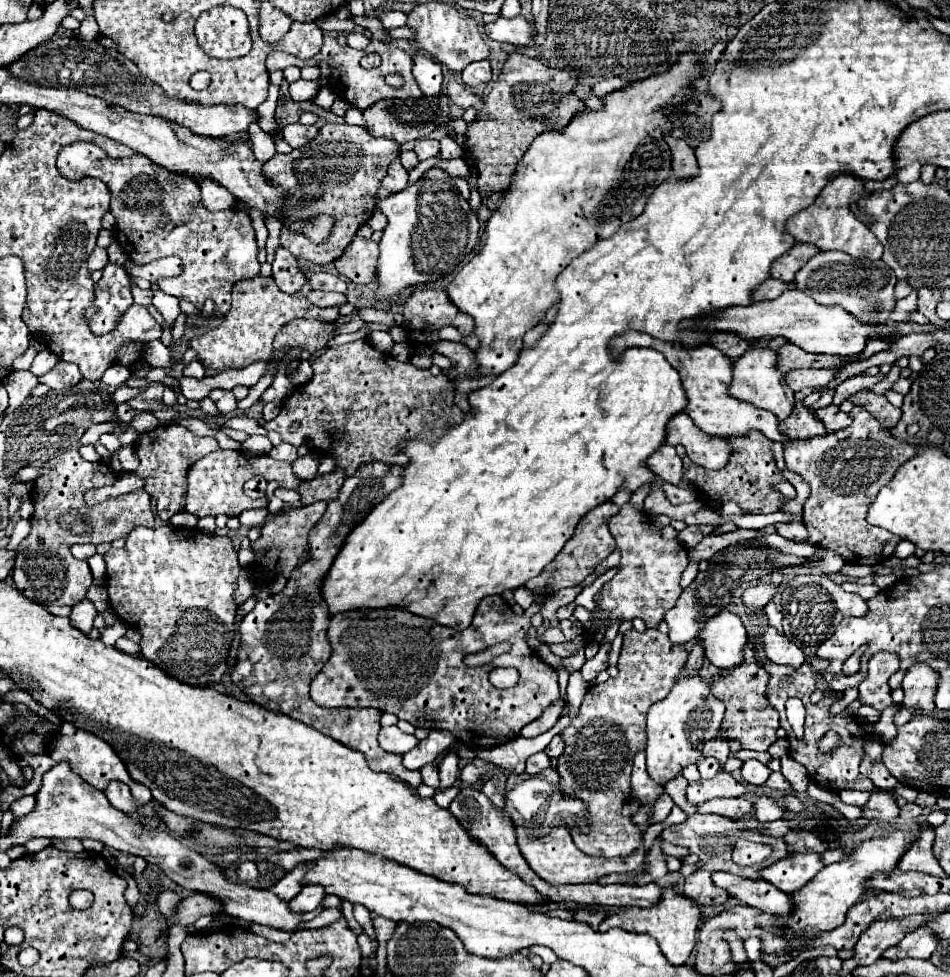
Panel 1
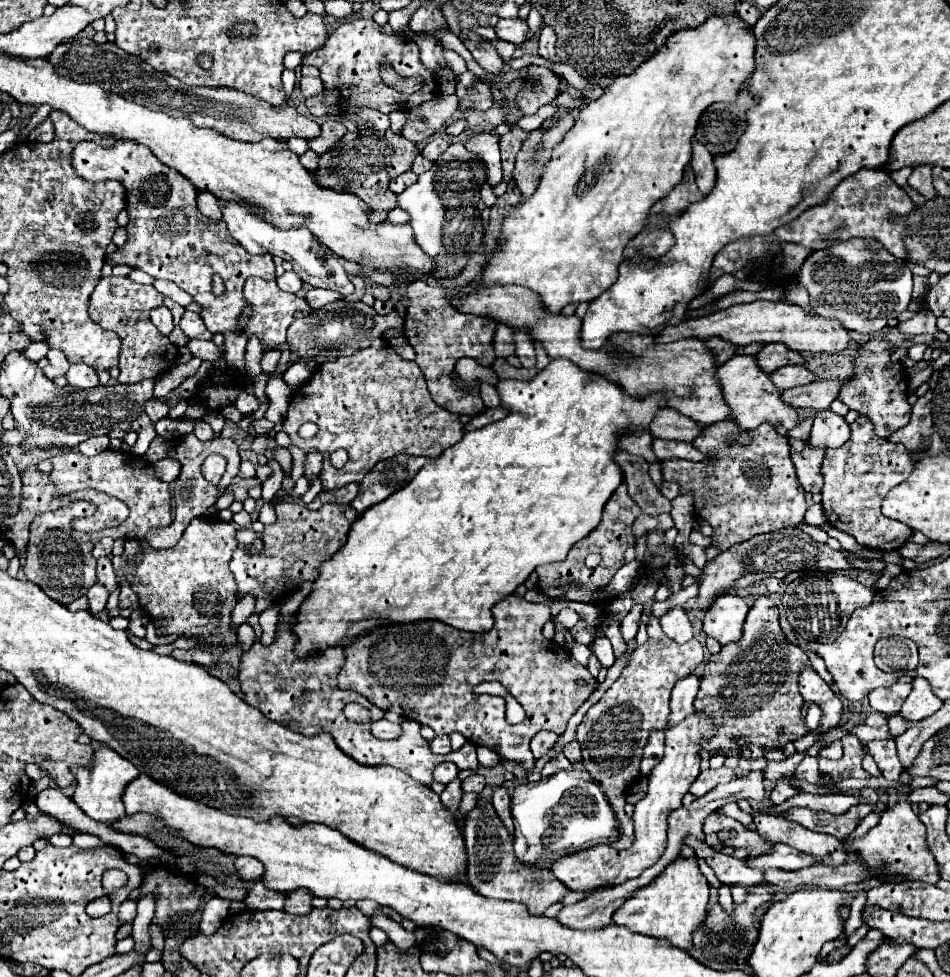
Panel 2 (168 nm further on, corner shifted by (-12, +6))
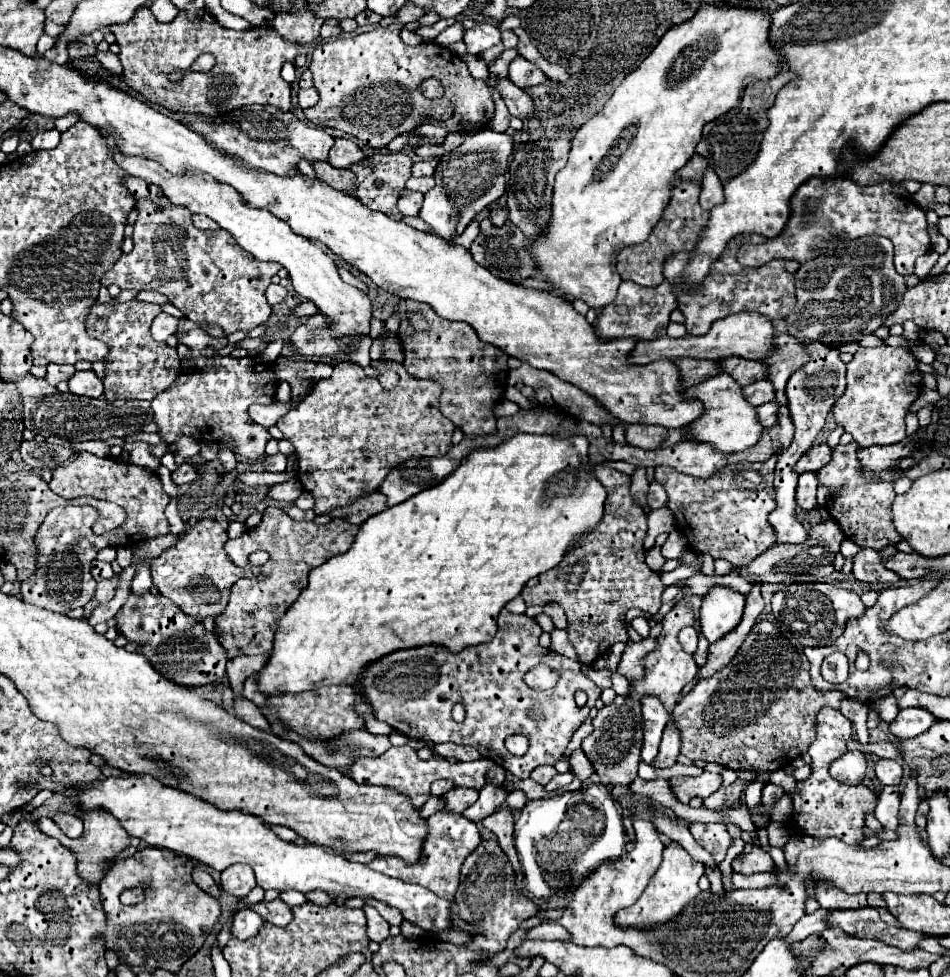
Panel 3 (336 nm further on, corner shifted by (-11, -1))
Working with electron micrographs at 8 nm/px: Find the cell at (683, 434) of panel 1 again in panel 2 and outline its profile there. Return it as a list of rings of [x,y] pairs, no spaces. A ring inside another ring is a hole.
[[[663,407],[655,413],[653,421],[649,423],[649,433],[659,439],[675,439],[691,443],[701,433],[701,427],[693,419],[677,411],[671,411],[669,407]]]

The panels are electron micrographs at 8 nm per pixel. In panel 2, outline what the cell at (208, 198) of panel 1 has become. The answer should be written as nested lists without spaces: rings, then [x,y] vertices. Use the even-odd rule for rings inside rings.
[[[209,191],[199,193],[199,197],[197,197],[197,209],[199,209],[199,213],[203,217],[209,217],[213,221],[221,219],[221,205],[219,205],[217,197],[213,197]]]

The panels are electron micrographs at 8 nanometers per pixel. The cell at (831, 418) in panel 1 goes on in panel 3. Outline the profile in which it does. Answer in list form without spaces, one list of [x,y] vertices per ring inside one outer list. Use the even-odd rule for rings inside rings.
[[[814,444],[800,460],[798,460],[798,466],[796,470],[802,474],[806,470],[810,472],[816,472],[818,468],[822,468],[826,462],[830,462],[832,458],[832,448],[828,444]]]

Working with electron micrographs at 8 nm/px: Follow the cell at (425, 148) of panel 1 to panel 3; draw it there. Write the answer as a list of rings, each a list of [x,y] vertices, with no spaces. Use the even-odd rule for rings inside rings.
[[[430,158],[430,160],[416,162],[416,164],[412,166],[412,176],[432,176],[436,164],[438,164],[438,158]]]

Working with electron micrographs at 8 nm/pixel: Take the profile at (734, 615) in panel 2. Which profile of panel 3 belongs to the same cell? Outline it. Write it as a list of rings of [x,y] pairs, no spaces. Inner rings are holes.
[[[714,588],[704,596],[700,608],[700,630],[704,638],[714,644],[728,632],[732,632],[744,612],[744,596],[728,590],[728,588]]]

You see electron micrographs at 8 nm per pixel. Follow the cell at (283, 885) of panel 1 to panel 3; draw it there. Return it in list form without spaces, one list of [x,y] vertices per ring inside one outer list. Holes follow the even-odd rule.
[[[244,908],[244,910],[238,910],[238,912],[234,914],[232,934],[234,934],[236,938],[246,940],[246,938],[254,936],[254,934],[260,930],[262,924],[264,924],[264,918],[262,918],[258,912],[254,912],[254,910],[250,910],[250,908]]]

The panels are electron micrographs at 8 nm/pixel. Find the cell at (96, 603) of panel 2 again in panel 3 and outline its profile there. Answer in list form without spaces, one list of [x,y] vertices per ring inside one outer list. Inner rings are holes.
[[[116,576],[110,578],[110,580],[100,580],[98,588],[96,588],[96,594],[94,594],[94,600],[98,604],[106,604],[114,596],[114,590],[116,590]]]

